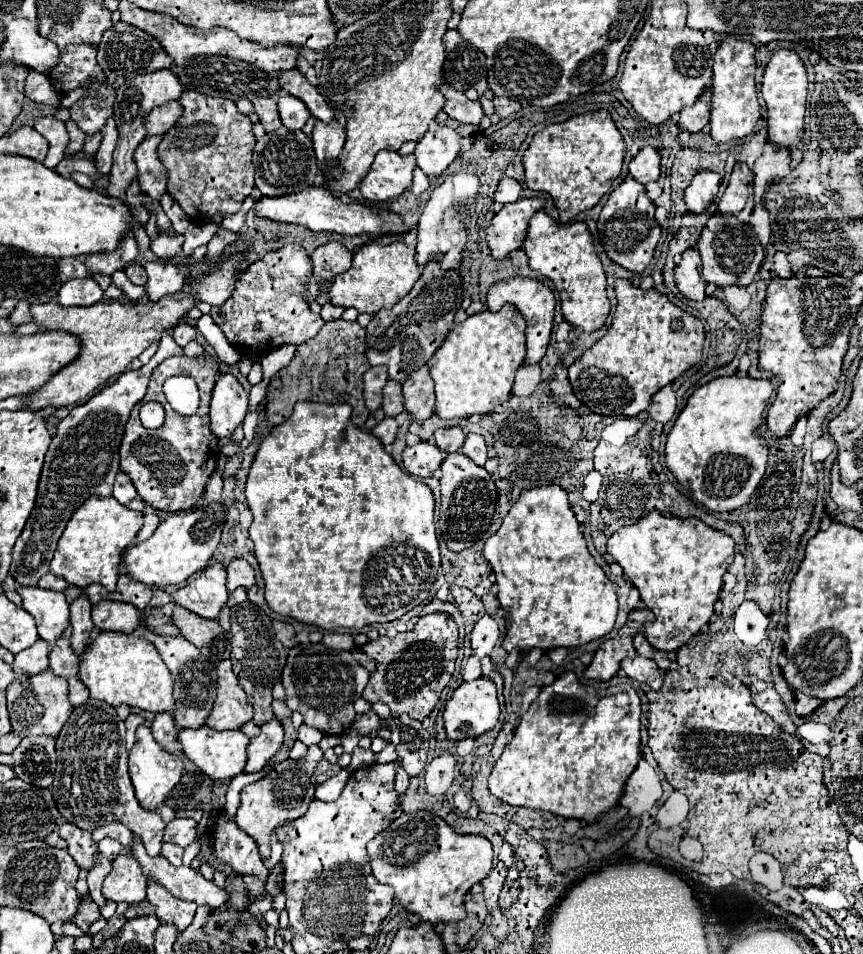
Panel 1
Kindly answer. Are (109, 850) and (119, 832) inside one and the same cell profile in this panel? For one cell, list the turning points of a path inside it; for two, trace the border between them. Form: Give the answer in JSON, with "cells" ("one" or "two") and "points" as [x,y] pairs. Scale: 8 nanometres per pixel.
{"cells":"two","points":[[98,842],[105,838],[112,838],[116,841],[119,841],[123,845],[124,849]]}

